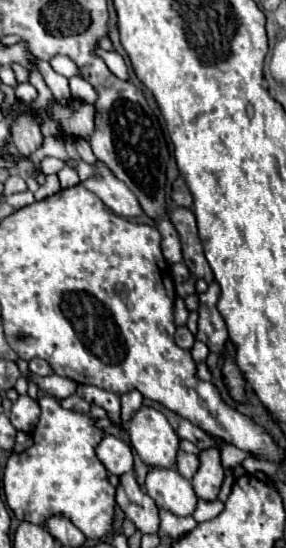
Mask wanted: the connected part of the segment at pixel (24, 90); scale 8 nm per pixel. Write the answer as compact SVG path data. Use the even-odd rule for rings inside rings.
M22 83L22 85L16 87L16 97L22 99L22 101L36 99L36 95L38 95L38 91L36 91L36 87L32 83Z

